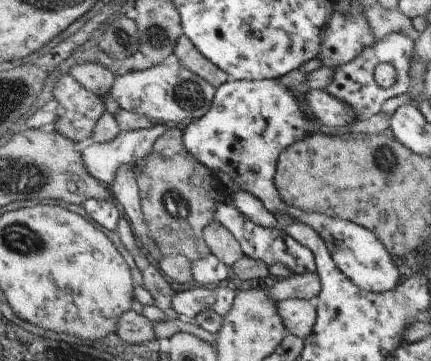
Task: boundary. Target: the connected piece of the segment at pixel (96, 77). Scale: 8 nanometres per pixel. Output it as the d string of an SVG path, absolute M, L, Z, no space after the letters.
M94 61L73 66L69 75L75 78L91 94L97 94L95 95L97 98L103 98L103 94L108 94L116 77L105 64Z

